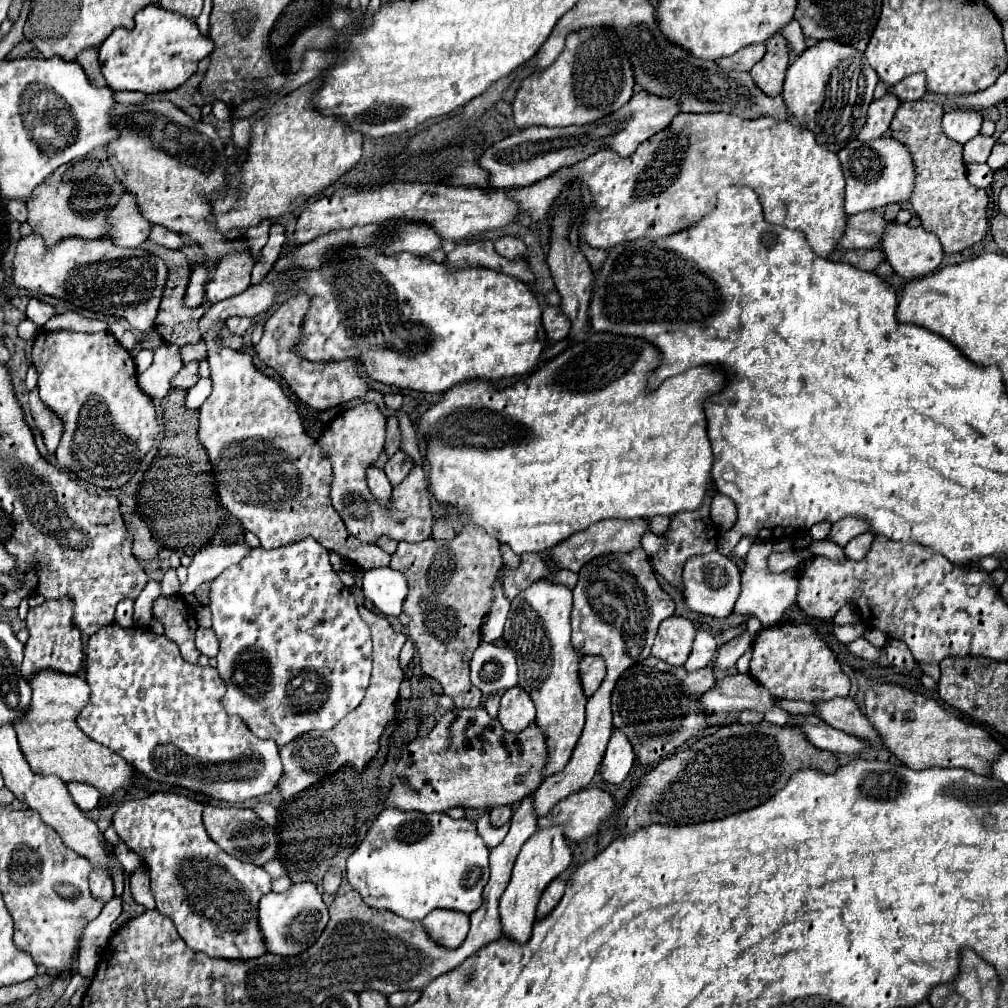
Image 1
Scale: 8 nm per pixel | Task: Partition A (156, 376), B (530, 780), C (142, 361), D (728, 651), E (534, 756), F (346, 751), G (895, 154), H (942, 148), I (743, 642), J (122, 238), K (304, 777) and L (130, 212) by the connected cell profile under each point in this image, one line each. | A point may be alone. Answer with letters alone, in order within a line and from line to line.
A
B E
C
D I
F K
G
H
J L

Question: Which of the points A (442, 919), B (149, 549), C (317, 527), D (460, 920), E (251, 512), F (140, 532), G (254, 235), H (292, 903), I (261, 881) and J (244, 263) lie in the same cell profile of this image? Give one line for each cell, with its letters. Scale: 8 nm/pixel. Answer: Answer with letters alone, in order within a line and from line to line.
A D
B F
C E
G
H
I
J

